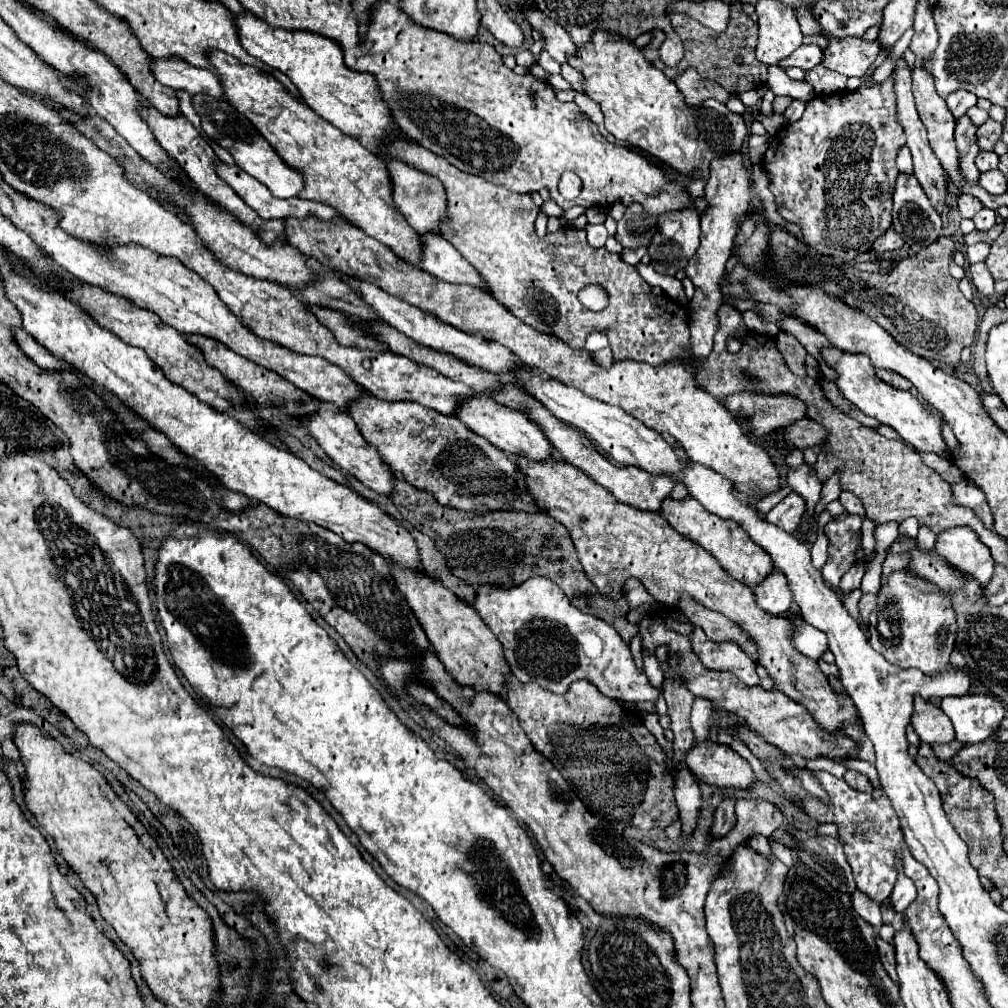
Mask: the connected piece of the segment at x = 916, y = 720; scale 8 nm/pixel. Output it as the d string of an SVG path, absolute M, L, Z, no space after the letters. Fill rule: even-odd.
M918 696L914 700L912 726L922 742L948 744L954 740L954 728L950 718L936 704L930 704Z

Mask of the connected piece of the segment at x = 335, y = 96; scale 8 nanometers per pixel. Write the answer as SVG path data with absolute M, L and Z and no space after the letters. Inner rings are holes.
M244 12L234 18L240 32L240 42L248 54L262 60L272 70L286 74L300 90L306 104L332 126L360 140L360 144L364 144L374 154L380 154L380 140L384 134L400 134L398 128L394 128L390 112L378 94L374 76L348 70L342 60L342 50L336 42L318 34L270 28L252 12Z

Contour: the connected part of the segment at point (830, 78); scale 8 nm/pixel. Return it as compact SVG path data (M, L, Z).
M816 64L812 70L806 72L806 80L814 86L816 96L832 96L846 88L846 80L842 74L828 70L824 64Z

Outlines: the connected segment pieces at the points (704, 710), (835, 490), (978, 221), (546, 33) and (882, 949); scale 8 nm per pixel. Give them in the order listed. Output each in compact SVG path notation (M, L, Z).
M696 698L691 710L690 726L696 740L708 740L708 718L712 714L712 704L706 698Z
M836 470L836 472L824 482L824 486L822 486L822 498L820 498L820 502L818 502L816 516L824 510L824 506L826 506L828 502L836 500L836 498L840 496L840 492L842 492L842 488L840 488L840 470Z
M982 208L972 220L976 224L976 230L990 230L994 224L996 224L996 212L994 210L988 210L988 208Z
M530 10L528 14L526 14L526 18L528 18L528 22L538 30L538 32L542 32L542 36L544 36L544 50L552 56L552 58L556 58L556 62L558 64L566 64L568 62L568 56L574 56L576 54L576 46L574 46L574 42L570 40L570 36L566 34L566 30L560 26L560 24L556 24L556 22L552 22L548 16L544 16L540 10Z
M876 936L876 946L878 946L878 958L880 958L884 970L890 974L892 980L898 980L898 978L896 978L896 970L894 970L894 968L896 968L894 946L892 946L890 942L886 942L886 940L882 940L880 936Z

